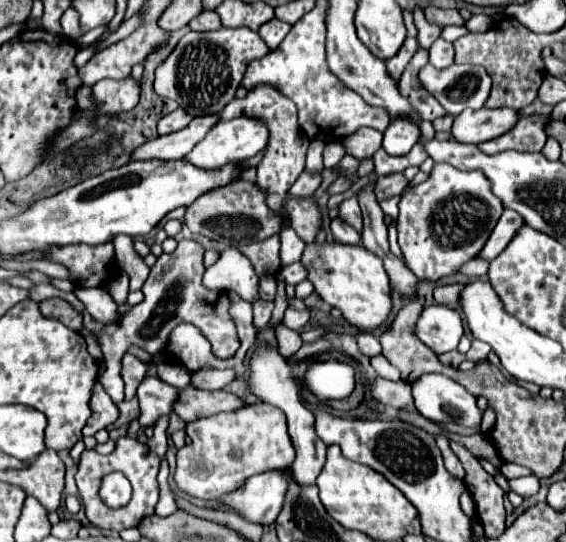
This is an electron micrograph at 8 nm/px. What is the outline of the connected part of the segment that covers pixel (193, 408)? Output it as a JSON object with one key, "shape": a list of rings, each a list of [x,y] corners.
{"shape":[[[188,386],[178,392],[178,398],[172,404],[172,412],[178,414],[182,420],[192,422],[196,418],[206,418],[218,412],[238,410],[240,406],[244,406],[244,402],[224,390],[206,392],[206,390],[196,390]]]}

